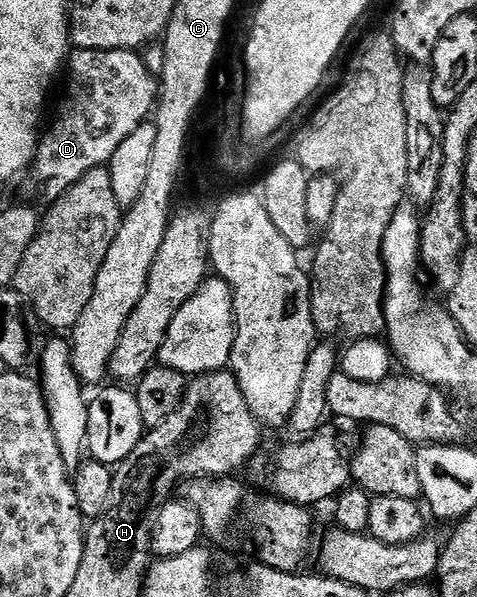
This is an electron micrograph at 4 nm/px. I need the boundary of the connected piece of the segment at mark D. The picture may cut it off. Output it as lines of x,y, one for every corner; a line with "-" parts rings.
75,48
65,65
67,97
59,104
55,125
42,133
35,161
29,169
31,192
39,200
54,202
62,198
77,182
81,182
94,168
110,165
117,146
137,130
157,107
157,77
149,74
142,55
135,50
85,50

